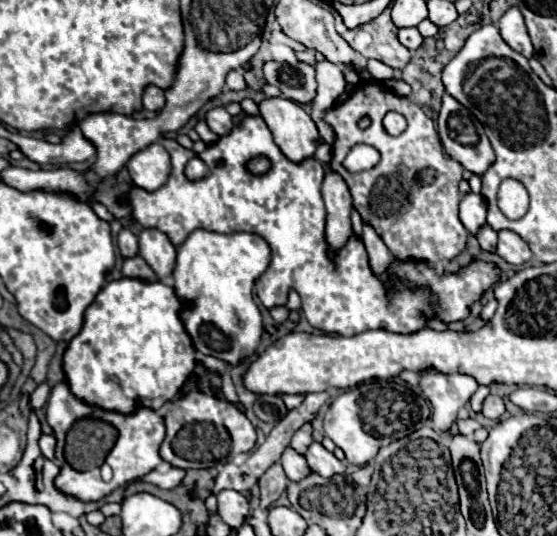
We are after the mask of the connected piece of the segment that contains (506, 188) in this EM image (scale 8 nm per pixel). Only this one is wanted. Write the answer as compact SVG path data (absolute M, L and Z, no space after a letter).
M512 178L504 180L498 190L498 208L508 220L522 218L528 210L528 192L524 190L524 186L520 186L520 182Z

